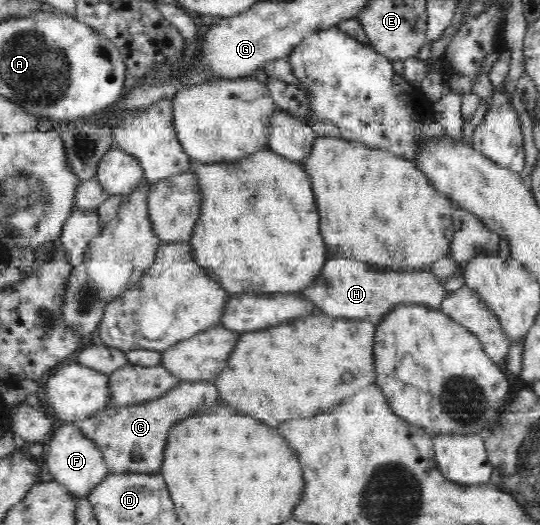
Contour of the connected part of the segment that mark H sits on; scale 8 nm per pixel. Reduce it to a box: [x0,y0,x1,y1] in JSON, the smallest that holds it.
[302,255,451,324]

